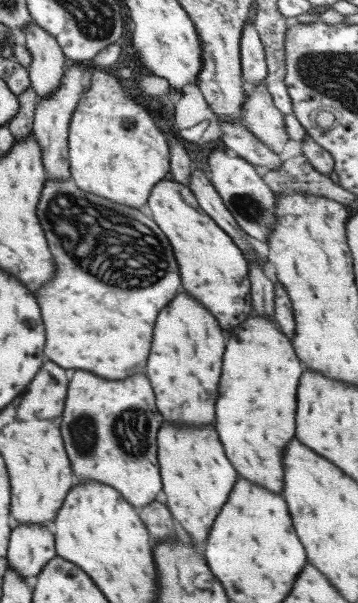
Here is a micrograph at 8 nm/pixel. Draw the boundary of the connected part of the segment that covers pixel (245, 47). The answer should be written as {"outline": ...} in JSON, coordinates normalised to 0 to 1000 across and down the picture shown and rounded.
{"outline":[[[684,35],[679,41],[668,85],[673,131],[684,141],[712,144],[737,138],[746,124],[737,85],[701,35]]]}

